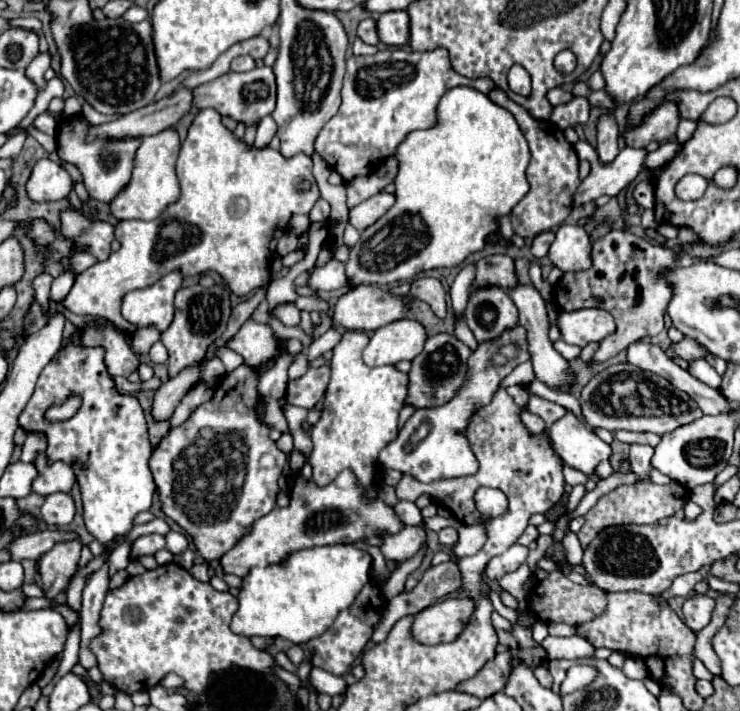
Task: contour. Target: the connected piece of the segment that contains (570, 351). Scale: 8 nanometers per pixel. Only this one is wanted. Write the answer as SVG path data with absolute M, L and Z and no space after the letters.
M564 340L554 342L554 348L556 348L566 360L572 360L572 358L578 358L578 356L580 356L580 348L578 348L578 346L572 346L572 344L566 344Z

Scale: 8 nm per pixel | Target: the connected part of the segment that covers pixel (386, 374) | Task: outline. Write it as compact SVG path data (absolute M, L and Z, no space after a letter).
M344 332L330 360L332 378L324 396L324 406L318 424L310 430L314 450L308 458L312 464L312 480L318 486L330 484L342 470L350 468L360 484L376 496L378 482L378 452L398 434L398 414L408 394L408 374L396 366L370 368L362 360L362 350L368 344L364 332Z

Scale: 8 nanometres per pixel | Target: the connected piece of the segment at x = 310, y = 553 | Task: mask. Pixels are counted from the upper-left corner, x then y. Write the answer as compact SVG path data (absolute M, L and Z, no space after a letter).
M334 544L294 552L284 564L252 568L240 586L240 608L232 618L232 632L240 636L280 636L306 644L322 636L336 616L346 610L370 582L372 556L350 544Z

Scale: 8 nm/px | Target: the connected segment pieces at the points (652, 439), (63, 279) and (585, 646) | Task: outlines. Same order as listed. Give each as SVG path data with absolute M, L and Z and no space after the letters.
M620 430L614 434L614 438L618 438L620 442L626 444L648 444L648 446L656 446L660 442L658 434L652 432L628 432L628 430Z
M64 270L58 278L54 278L52 282L52 290L50 290L50 302L54 302L56 306L62 304L62 300L68 296L68 292L72 290L76 280L76 272L74 270Z
M574 634L570 638L548 636L542 642L542 648L548 652L550 660L554 660L554 658L590 658L596 652L596 648L578 634Z

